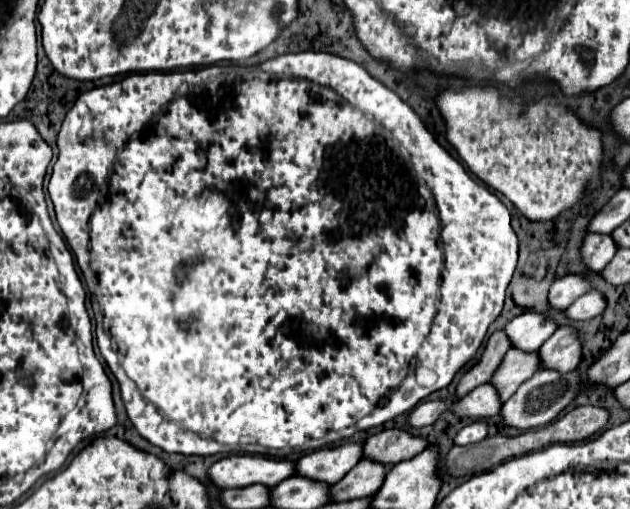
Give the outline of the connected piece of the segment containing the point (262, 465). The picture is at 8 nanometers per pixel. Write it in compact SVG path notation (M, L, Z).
M228 455L208 467L208 479L220 489L246 487L256 483L274 487L292 475L292 461L268 459L262 455Z

